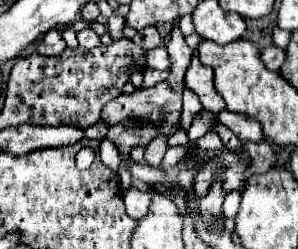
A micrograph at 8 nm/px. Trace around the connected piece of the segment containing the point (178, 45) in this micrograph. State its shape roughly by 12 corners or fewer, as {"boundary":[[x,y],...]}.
{"boundary":[[178,26],[170,76],[152,88],[120,94],[102,108],[108,126],[150,120],[160,136],[182,128],[184,74],[192,58]]}

